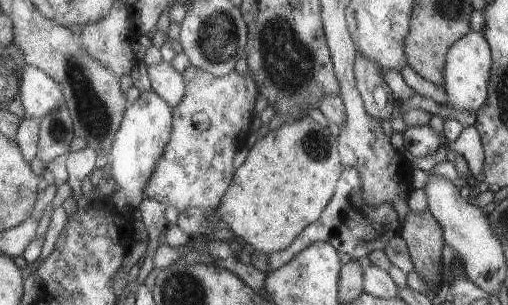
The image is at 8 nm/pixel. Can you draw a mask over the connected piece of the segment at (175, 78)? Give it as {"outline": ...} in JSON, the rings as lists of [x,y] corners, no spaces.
{"outline":[[[163,60],[157,65],[148,66],[148,73],[152,90],[157,92],[174,110],[186,93],[186,84],[182,74]]]}

